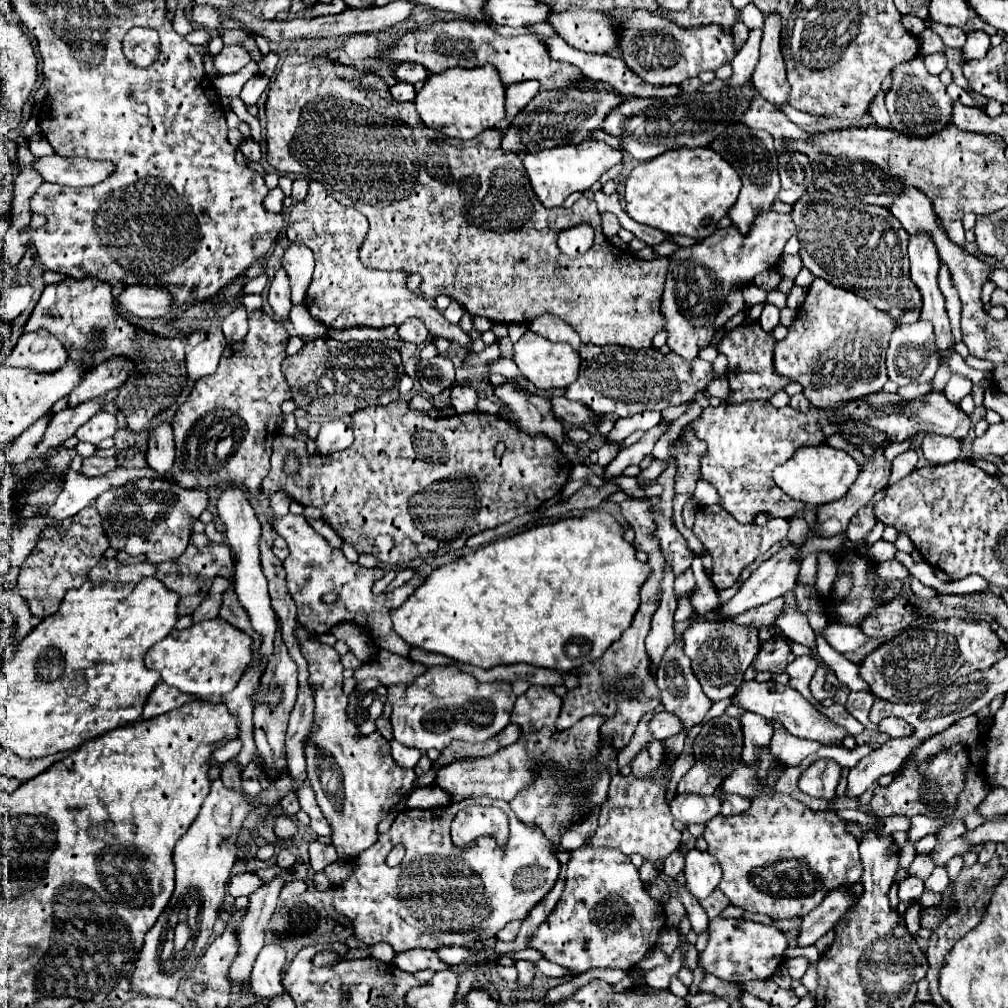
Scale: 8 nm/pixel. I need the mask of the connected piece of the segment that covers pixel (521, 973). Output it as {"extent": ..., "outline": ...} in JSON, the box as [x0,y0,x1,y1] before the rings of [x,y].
{"extent":[516,961,534,985],"outline":[[[516,961],[516,969],[518,969],[518,983],[520,985],[530,985],[532,977],[534,977],[534,963],[532,961]]]}

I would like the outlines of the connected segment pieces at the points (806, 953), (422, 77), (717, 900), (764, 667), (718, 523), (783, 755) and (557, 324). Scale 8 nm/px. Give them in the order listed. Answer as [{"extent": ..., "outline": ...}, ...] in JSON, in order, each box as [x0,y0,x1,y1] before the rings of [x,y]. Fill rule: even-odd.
[{"extent":[784,945,820,967],"outline":[[[790,945],[790,947],[786,949],[784,957],[786,957],[786,959],[788,959],[788,957],[806,957],[806,959],[808,959],[808,965],[812,967],[812,965],[818,963],[820,953],[818,953],[818,949],[816,949],[814,945],[812,945],[812,947],[794,947],[794,945]]]},{"extent":[394,63,428,83],"outline":[[[400,63],[398,69],[394,71],[394,77],[396,77],[398,81],[418,83],[418,81],[426,81],[428,71],[424,71],[424,67],[420,67],[418,63]]]},{"extent":[700,889,730,919],"outline":[[[716,889],[708,899],[700,901],[700,903],[702,903],[702,907],[706,909],[708,919],[714,919],[714,917],[718,917],[718,915],[730,905],[730,899],[728,899],[720,889]]]},{"extent":[754,637,794,673],"outline":[[[778,637],[774,643],[764,643],[760,647],[758,657],[754,659],[756,671],[770,671],[770,673],[784,673],[786,667],[794,661],[794,653],[786,637]]]},{"extent":[694,507,790,589],"outline":[[[698,507],[694,521],[694,535],[702,541],[712,557],[712,583],[716,589],[728,589],[738,579],[740,571],[756,557],[766,553],[774,543],[782,541],[790,529],[790,519],[772,519],[768,527],[742,525],[724,507]]]},{"extent":[770,723,824,767],"outline":[[[774,723],[774,727],[776,727],[776,731],[774,731],[774,737],[772,737],[772,743],[770,743],[770,751],[786,767],[788,765],[798,765],[810,753],[816,753],[820,747],[824,747],[822,743],[794,737],[784,727],[780,727],[776,723]]]},{"extent":[530,315,580,349],"outline":[[[540,315],[540,319],[534,319],[530,323],[530,329],[538,335],[544,335],[550,341],[566,341],[574,349],[578,349],[580,345],[580,337],[576,335],[576,331],[572,331],[572,327],[560,321],[556,315]]]}]

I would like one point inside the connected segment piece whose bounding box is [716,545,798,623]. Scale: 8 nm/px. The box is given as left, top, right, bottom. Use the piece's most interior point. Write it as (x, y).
(776, 575)

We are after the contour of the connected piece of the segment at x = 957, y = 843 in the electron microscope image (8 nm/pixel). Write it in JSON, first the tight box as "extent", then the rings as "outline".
{"extent":[930,821,972,867],"outline":[[[962,821],[960,825],[954,825],[954,823],[952,824],[952,822],[950,822],[946,827],[940,829],[940,833],[936,833],[938,843],[936,843],[936,847],[934,847],[932,855],[930,855],[932,861],[934,861],[934,865],[944,867],[952,857],[964,855],[966,851],[972,849],[972,847],[966,845],[964,839],[960,839],[960,836],[965,832],[966,826]]]}

